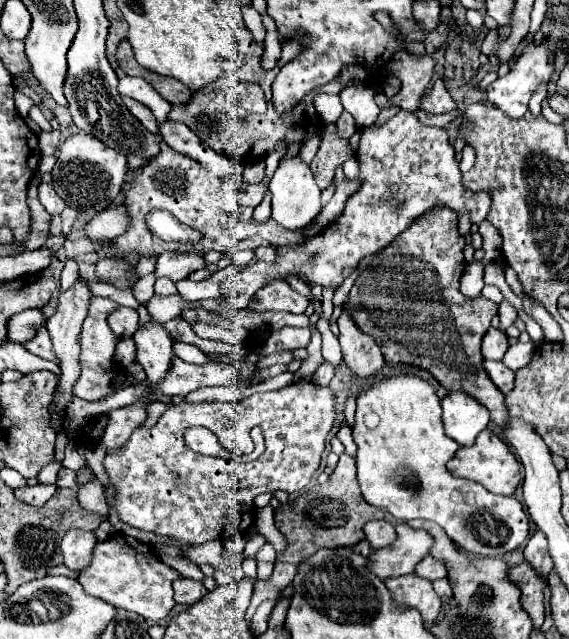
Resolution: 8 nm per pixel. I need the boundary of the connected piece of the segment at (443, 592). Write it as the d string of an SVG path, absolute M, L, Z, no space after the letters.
M435 580L435 582L433 582L433 588L435 588L437 596L439 596L443 602L451 600L453 592L451 592L451 586L449 586L449 582L447 582L447 580Z

